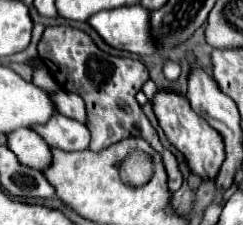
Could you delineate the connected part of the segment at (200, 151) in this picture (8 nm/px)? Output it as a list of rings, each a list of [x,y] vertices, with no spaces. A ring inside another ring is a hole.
[[[158,91],[152,97],[152,109],[154,109],[154,115],[156,115],[162,131],[170,139],[170,143],[180,153],[184,153],[184,157],[190,165],[190,171],[198,173],[200,177],[204,177],[204,175],[214,177],[218,173],[220,165],[224,163],[224,155],[226,155],[222,135],[212,125],[208,125],[208,121],[202,115],[196,115],[192,111],[192,105],[188,105],[188,99],[184,95],[178,95],[174,91]]]

